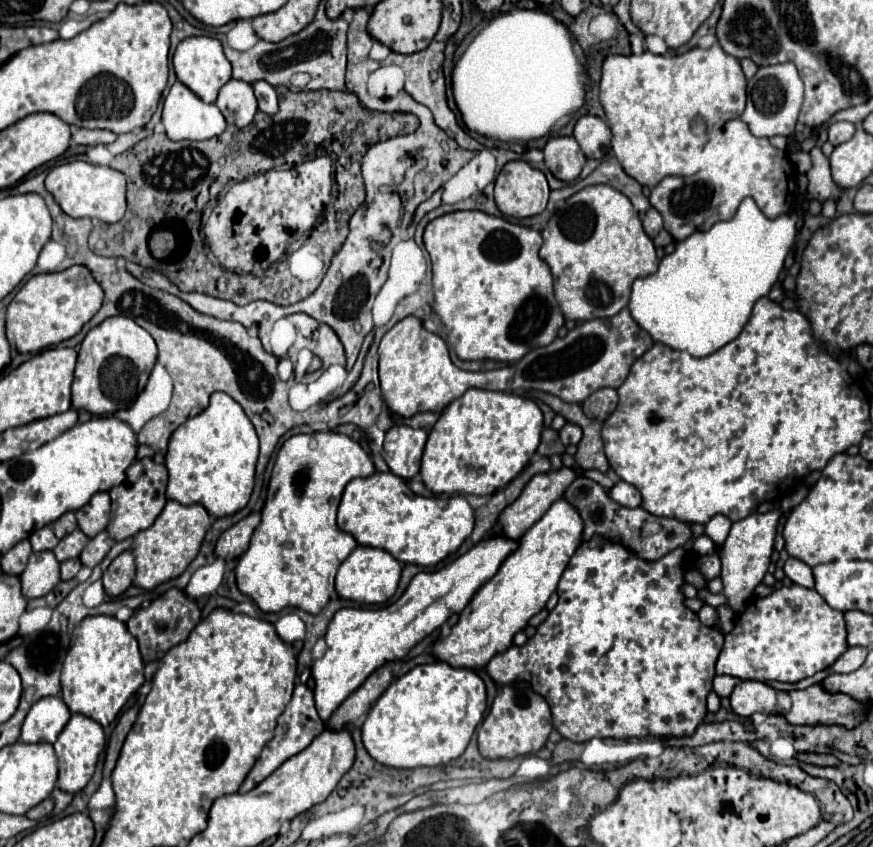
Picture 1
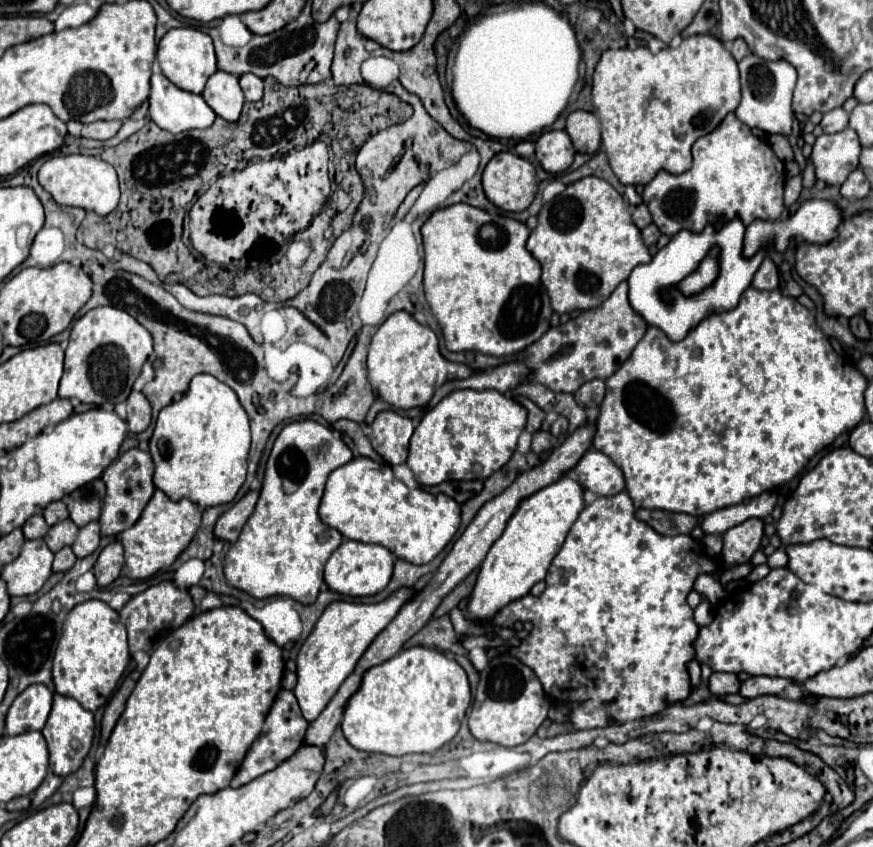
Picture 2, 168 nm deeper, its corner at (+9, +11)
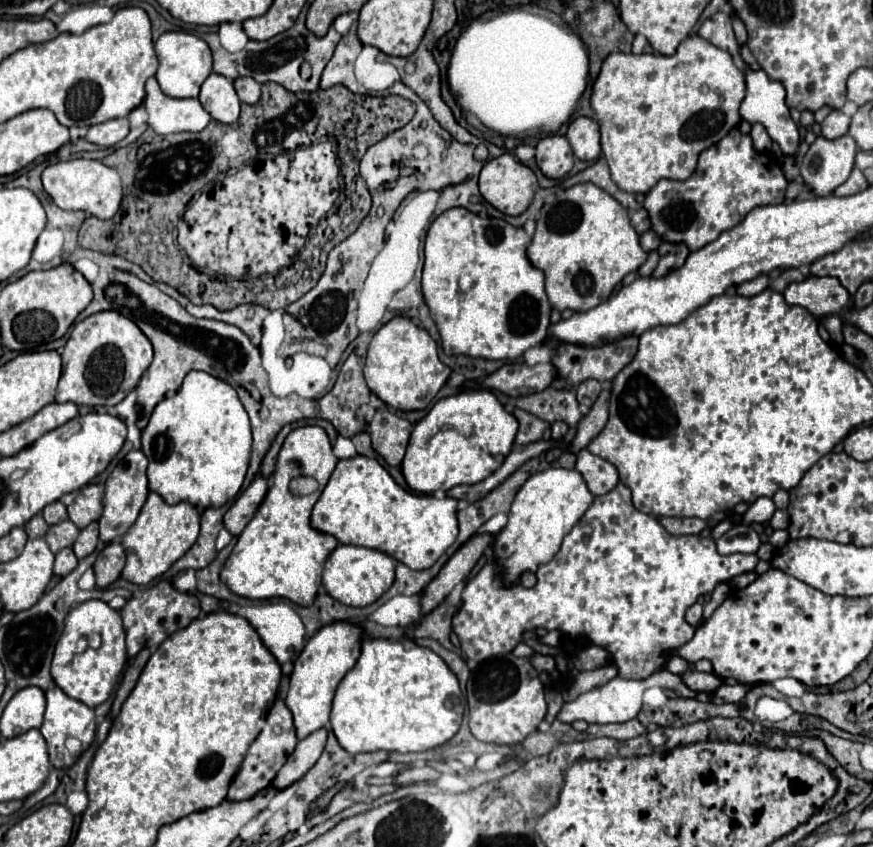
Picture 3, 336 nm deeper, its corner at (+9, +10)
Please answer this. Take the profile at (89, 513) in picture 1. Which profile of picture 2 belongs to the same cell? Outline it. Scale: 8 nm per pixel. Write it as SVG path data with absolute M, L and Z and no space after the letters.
M94 479L92 483L76 489L74 493L66 495L64 501L70 511L70 519L78 525L84 527L90 521L96 521L102 511L102 501L106 495L106 487L102 479Z

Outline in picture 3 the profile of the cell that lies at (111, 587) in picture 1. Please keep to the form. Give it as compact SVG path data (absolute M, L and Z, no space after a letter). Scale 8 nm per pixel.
M110 542L96 558L94 562L94 574L96 574L96 586L106 588L110 586L122 572L126 562L126 554L120 542Z

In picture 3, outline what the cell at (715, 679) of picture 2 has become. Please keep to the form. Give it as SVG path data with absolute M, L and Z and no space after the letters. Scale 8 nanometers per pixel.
M692 670L688 676L684 674L682 676L684 684L690 688L690 690L696 690L696 692L706 692L706 694L712 694L714 690L718 690L718 686L722 686L722 680L714 674L714 672L696 672Z

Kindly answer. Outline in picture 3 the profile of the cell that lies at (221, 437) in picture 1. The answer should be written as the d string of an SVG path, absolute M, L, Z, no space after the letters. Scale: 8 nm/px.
M192 370L176 396L164 398L152 412L146 430L142 432L142 452L148 458L148 486L158 492L166 504L190 502L198 510L210 506L224 506L236 498L242 488L252 452L252 432L248 414L236 390L206 374Z

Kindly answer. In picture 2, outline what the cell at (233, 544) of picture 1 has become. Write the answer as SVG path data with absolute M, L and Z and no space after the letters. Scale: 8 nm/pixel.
M248 491L240 501L236 501L218 521L216 521L216 529L214 535L222 541L230 541L234 543L244 527L244 523L248 521L248 517L254 511L254 505L258 501L258 491Z

